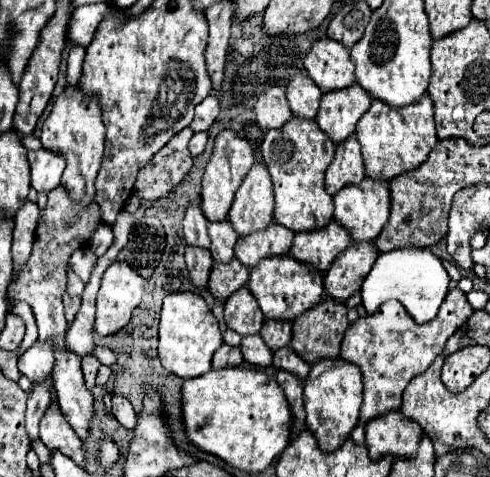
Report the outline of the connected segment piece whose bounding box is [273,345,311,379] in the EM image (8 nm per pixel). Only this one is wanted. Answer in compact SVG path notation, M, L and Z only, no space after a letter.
M289 345L281 347L281 349L277 349L273 353L273 365L279 367L279 369L287 369L287 371L299 375L301 379L305 379L307 373L309 373L309 369L311 369L311 365L307 365Z

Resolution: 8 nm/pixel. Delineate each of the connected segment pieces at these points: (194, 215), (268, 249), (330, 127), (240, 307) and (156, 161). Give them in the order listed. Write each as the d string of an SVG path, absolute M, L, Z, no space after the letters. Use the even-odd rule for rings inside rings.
M189 205L189 209L185 211L183 217L183 231L185 231L185 241L189 245L197 245L197 247L207 247L209 235L207 235L207 223L209 219L203 215L203 209L199 205Z
M273 221L257 233L249 233L245 237L239 237L239 241L235 245L235 257L243 265L253 267L261 257L285 255L291 249L293 235L295 233L291 229Z
M359 83L349 85L349 89L335 89L321 97L321 107L317 113L319 127L333 139L345 141L353 131L361 115L369 109L371 95L359 87Z
M247 285L237 289L227 301L225 301L225 323L235 329L239 335L251 335L259 333L265 317L255 303L253 293Z
M189 127L179 131L159 153L155 153L155 157L145 167L139 169L135 193L141 199L165 197L177 183L181 183L193 165L193 157L187 149L191 137L193 131Z

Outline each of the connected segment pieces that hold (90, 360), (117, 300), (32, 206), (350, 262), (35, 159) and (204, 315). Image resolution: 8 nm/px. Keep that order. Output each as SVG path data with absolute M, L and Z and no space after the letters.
M83 355L83 363L81 363L81 367L83 367L85 383L87 383L89 389L95 387L95 377L97 377L97 369L99 369L99 365L101 365L101 363L99 363L97 357L93 357L93 355Z
M113 261L103 277L97 293L95 333L105 337L123 329L133 309L141 303L145 279L139 277L125 261Z
M25 199L21 209L15 217L15 231L13 231L13 265L15 273L21 273L31 257L33 241L35 241L35 227L39 221L39 205L31 199Z
M373 241L365 243L351 243L325 273L325 291L335 301L347 301L357 289L361 289L363 279L371 271L373 263L377 261L379 251Z
M41 147L37 151L29 151L27 159L31 161L31 187L49 193L59 185L65 169L65 157L61 153Z
M171 293L163 299L159 321L159 359L169 373L183 379L201 377L211 371L211 357L223 343L219 323L205 299L197 293Z

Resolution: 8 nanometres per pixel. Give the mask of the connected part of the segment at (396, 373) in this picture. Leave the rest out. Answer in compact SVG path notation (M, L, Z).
M451 289L439 309L437 317L427 323L415 323L399 301L385 301L377 313L359 317L345 333L341 343L343 359L357 363L363 371L363 405L361 421L369 421L387 411L401 407L401 395L407 383L423 373L433 359L437 359L445 349L447 339L471 317L471 305L461 289Z

